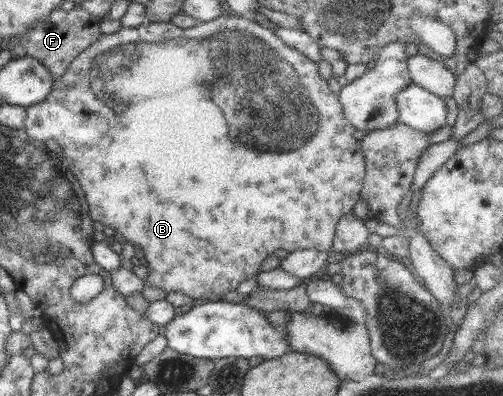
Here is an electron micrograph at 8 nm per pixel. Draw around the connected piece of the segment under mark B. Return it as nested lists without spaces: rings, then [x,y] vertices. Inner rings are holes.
[[[220,16],[207,23],[197,22],[192,28],[177,28],[175,24],[170,24],[169,22],[146,22],[136,28],[121,27],[114,34],[102,34],[96,42],[93,42],[87,49],[83,49],[75,57],[76,58],[68,65],[66,72],[51,84],[49,94],[47,94],[41,102],[25,107],[23,130],[25,134],[38,142],[43,143],[46,140],[53,140],[61,147],[63,156],[65,156],[64,161],[69,166],[71,174],[79,180],[79,184],[81,184],[81,188],[83,188],[83,192],[85,192],[85,200],[87,200],[87,204],[89,204],[89,216],[91,216],[91,220],[100,222],[104,227],[109,226],[109,228],[113,228],[115,231],[119,232],[127,242],[141,248],[144,253],[144,258],[147,261],[148,272],[148,276],[142,280],[142,286],[161,288],[161,290],[164,290],[166,293],[180,292],[181,294],[185,294],[185,296],[189,296],[191,299],[205,299],[212,294],[220,296],[232,290],[234,291],[241,281],[253,277],[255,278],[259,272],[261,261],[265,260],[273,250],[283,249],[290,253],[310,248],[319,249],[319,251],[327,251],[332,247],[332,238],[333,235],[335,235],[335,227],[337,226],[338,219],[344,214],[349,213],[351,207],[360,199],[359,192],[365,174],[364,157],[360,142],[351,135],[355,132],[355,129],[343,119],[343,109],[341,109],[341,103],[339,103],[339,99],[337,99],[337,94],[331,92],[327,82],[319,77],[318,66],[300,52],[283,45],[272,34],[272,30],[262,28],[253,20],[243,19],[238,16]]]

